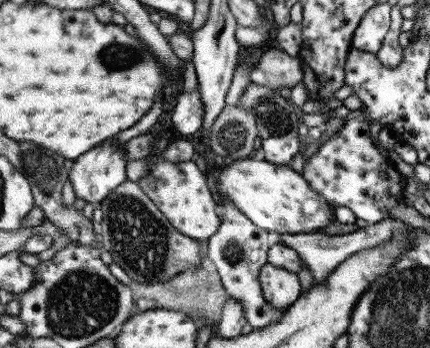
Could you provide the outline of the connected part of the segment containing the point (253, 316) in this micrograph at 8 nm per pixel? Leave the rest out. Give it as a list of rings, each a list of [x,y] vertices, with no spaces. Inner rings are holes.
[[[220,196],[216,197],[219,204],[224,206],[224,216],[216,234],[206,241],[207,257],[215,264],[226,293],[243,304],[247,322],[254,329],[274,324],[282,316],[283,310],[274,308],[264,299],[259,281],[259,272],[267,263],[267,252],[272,245],[273,237],[267,230],[252,223],[234,204],[226,199],[220,199]]]

